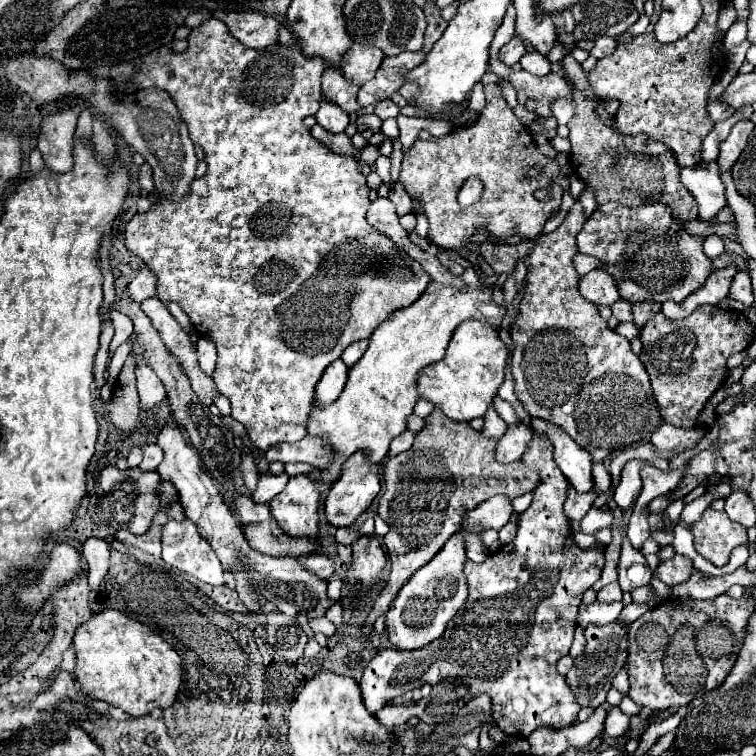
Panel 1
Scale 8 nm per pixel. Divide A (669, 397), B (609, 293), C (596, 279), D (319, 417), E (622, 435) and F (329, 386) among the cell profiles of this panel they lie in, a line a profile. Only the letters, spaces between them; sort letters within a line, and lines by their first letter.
A
B C
D
E
F

